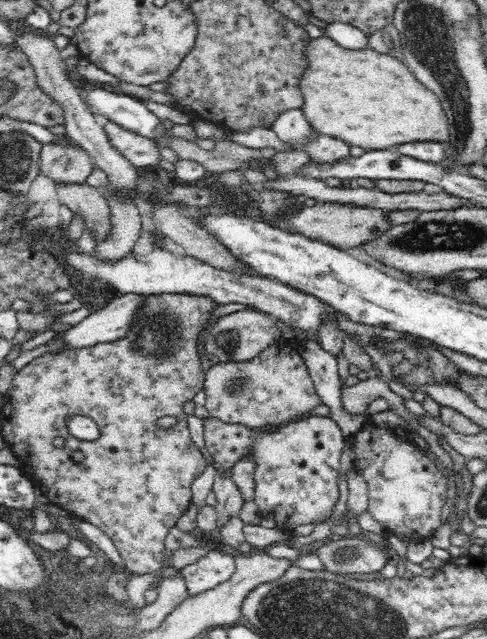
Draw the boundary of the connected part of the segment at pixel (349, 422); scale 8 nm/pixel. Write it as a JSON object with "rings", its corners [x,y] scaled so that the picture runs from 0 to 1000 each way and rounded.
{"rings":[[[634,527],[618,537],[616,557],[628,568],[653,621],[678,637],[678,653],[696,665],[708,689],[723,685],[729,676],[749,665],[745,651],[719,653],[700,629],[700,598],[692,560],[669,551],[647,529]]]}

